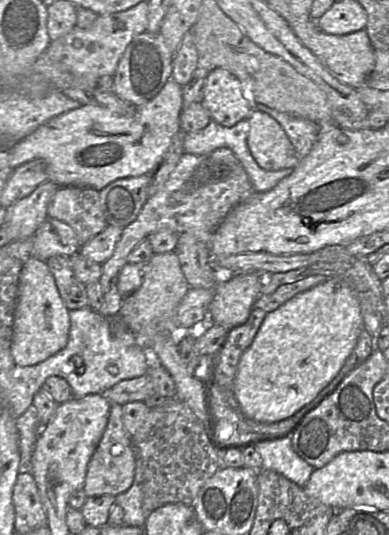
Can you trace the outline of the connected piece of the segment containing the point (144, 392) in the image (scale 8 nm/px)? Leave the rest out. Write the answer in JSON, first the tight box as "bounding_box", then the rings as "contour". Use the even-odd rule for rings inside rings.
{"bounding_box":[102,374,156,405],"contour":[[[144,374],[138,378],[123,380],[110,389],[105,390],[102,395],[112,405],[123,405],[127,402],[146,401],[156,395],[151,378]]]}

